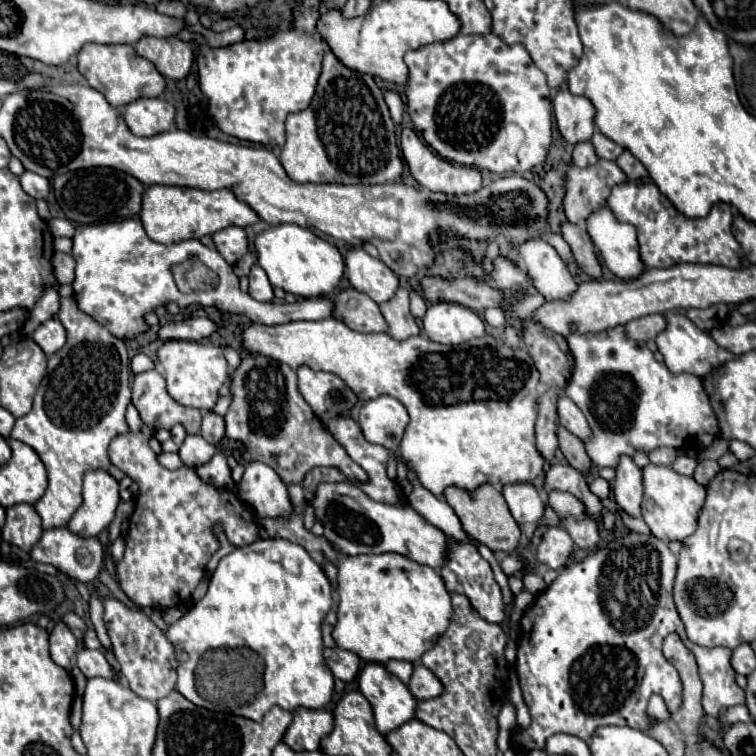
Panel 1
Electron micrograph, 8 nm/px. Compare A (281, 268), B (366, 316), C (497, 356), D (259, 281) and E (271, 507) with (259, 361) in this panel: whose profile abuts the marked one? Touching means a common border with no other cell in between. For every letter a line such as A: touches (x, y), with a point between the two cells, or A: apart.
A: apart
B: apart
C: touches (273, 359)
D: apart
E: touches (271, 467)

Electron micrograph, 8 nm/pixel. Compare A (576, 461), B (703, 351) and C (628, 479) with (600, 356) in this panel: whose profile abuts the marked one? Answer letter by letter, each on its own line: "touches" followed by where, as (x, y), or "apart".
A: touches (587, 454)
B: touches (680, 373)
C: touches (620, 459)

